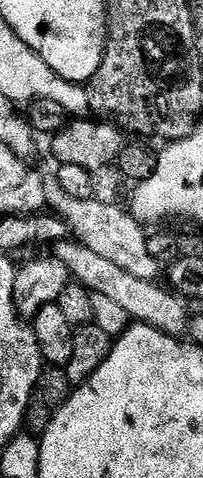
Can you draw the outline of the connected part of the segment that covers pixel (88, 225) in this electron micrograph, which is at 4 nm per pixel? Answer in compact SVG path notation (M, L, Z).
M47 178L44 186L47 208L67 223L70 235L78 243L89 246L89 250L93 250L93 254L101 254L101 258L109 258L109 262L121 266L121 270L129 270L133 278L154 281L160 279L161 264L149 254L148 233L143 233L144 225L136 220L126 207L118 208L115 204L106 204L102 198L93 200L73 198L65 194L65 190L61 190L58 179L55 178Z

